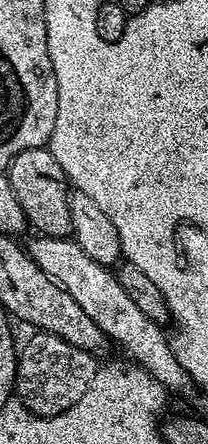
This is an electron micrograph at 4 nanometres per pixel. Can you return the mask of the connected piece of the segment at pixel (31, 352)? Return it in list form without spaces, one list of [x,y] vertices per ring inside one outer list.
[[[37,331],[32,335],[34,337],[25,346],[20,346],[17,354],[16,400],[26,405],[36,417],[54,417],[60,413],[68,413],[71,407],[79,403],[79,399],[83,399],[83,395],[89,389],[91,379],[95,379],[99,368],[98,358],[79,347],[71,347],[71,343],[59,339],[54,333]]]

